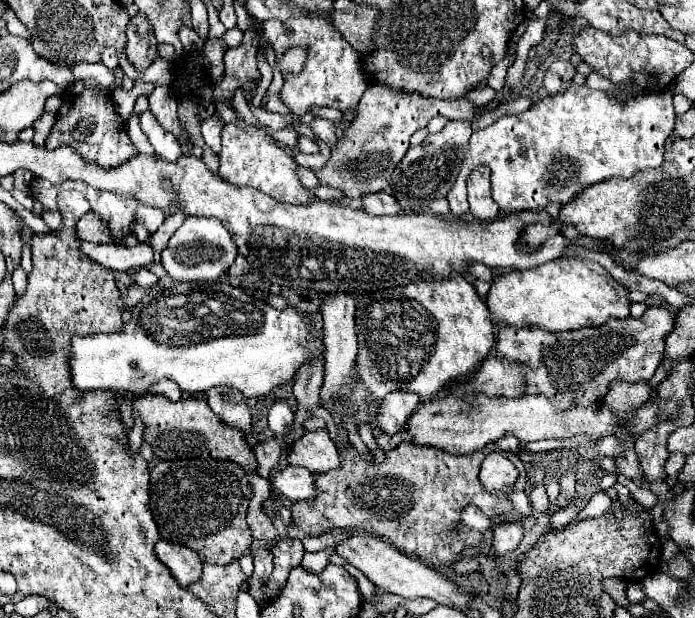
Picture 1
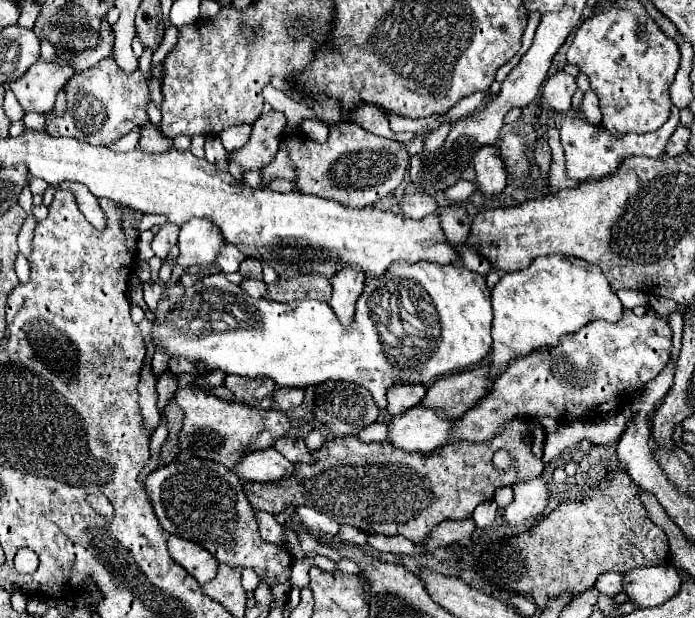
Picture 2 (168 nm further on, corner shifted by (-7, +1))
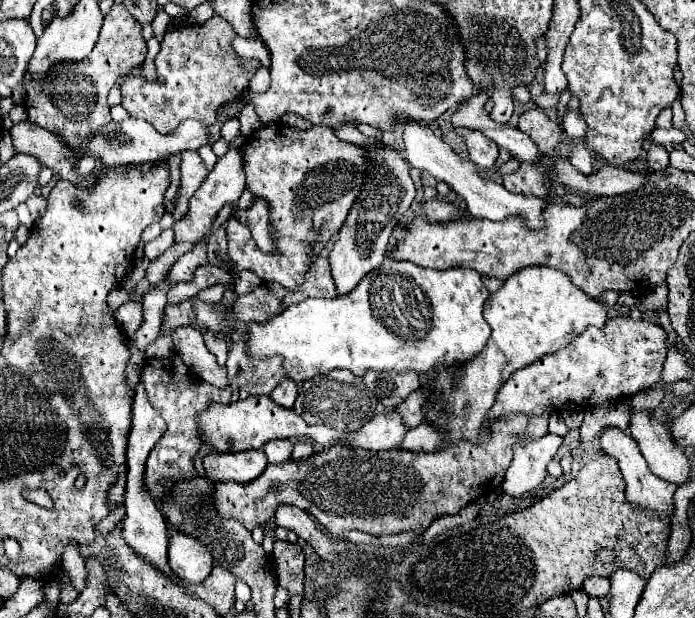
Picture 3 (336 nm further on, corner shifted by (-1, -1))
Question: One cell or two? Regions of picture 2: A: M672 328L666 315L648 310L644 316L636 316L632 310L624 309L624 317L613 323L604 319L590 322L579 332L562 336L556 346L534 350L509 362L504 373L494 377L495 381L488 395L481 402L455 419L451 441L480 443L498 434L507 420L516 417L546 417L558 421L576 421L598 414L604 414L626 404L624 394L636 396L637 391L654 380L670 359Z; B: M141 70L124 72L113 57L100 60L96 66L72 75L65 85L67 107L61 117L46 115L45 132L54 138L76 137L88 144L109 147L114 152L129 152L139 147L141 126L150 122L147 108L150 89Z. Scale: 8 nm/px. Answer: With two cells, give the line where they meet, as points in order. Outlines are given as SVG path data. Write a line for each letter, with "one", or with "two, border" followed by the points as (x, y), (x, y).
A: one
B: two, border (140, 127), (137, 124), (135, 125), (122, 137), (107, 146)

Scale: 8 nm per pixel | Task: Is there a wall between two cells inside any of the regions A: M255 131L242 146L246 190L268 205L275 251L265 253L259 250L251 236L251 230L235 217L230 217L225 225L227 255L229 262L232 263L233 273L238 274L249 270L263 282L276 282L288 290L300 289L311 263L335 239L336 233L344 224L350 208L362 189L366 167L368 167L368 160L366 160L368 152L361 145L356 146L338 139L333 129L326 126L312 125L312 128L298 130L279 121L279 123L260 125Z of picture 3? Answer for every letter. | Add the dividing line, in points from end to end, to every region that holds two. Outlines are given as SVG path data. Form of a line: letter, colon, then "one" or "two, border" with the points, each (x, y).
A: one

